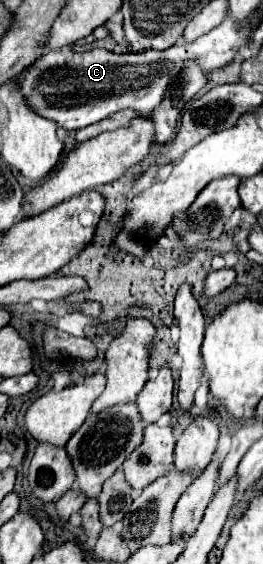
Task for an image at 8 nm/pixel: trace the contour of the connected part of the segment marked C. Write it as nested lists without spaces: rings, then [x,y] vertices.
[[[226,16],[226,20],[206,36],[194,42],[174,44],[162,52],[142,50],[116,54],[106,48],[72,50],[66,46],[58,52],[48,52],[38,58],[28,70],[22,72],[22,76],[18,76],[16,82],[18,90],[40,116],[54,120],[66,130],[80,130],[124,108],[134,108],[140,114],[150,114],[162,102],[170,80],[182,70],[184,60],[198,62],[210,74],[234,58],[238,48],[246,44],[246,34],[246,24],[236,26],[232,24],[232,18]]]

